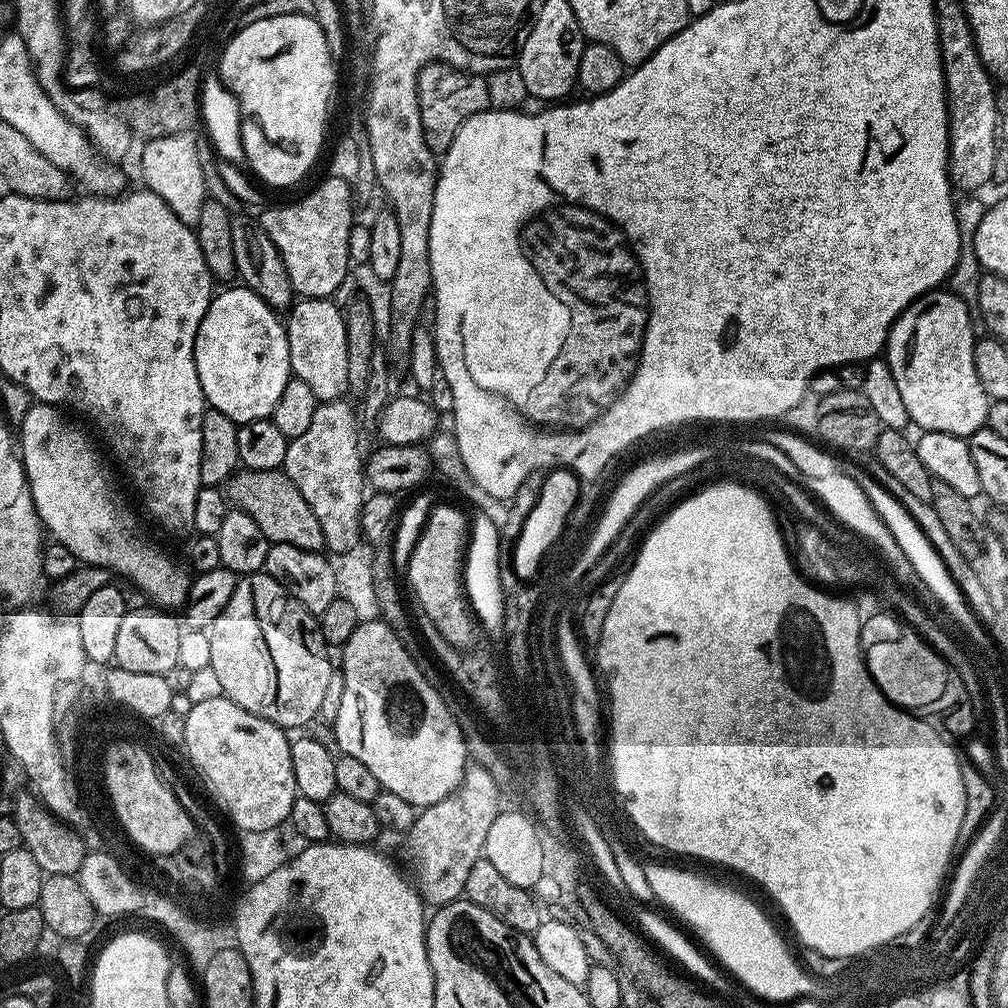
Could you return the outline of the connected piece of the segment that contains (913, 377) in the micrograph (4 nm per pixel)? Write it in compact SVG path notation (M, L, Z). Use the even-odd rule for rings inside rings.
M933 290L913 302L888 331L886 359L894 374L894 382L898 382L898 391L902 394L909 421L925 432L945 432L967 438L985 427L990 401L974 370L977 337L972 336L972 320L974 324L973 313L952 291Z

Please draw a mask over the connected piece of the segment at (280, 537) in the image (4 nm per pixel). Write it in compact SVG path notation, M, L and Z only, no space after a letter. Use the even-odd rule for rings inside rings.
M283 470L237 471L230 481L231 488L231 503L249 514L269 542L298 546L307 552L325 551L322 527L315 517L314 510L307 505L298 486Z

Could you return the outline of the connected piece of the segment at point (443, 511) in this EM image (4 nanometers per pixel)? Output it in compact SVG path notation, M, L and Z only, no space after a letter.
M437 503L428 513L423 531L411 545L412 557L408 560L408 580L416 591L419 611L424 612L438 626L442 635L453 642L465 642L472 636L474 616L470 611L465 591L465 573L462 561L466 555L466 533L470 524L456 508Z

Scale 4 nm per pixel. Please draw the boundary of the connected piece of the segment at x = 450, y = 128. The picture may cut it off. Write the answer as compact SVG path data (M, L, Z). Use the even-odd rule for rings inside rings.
M431 62L421 68L420 76L416 79L416 93L426 146L434 154L447 152L462 122L489 107L487 79L483 75L465 72L464 69L445 62Z

